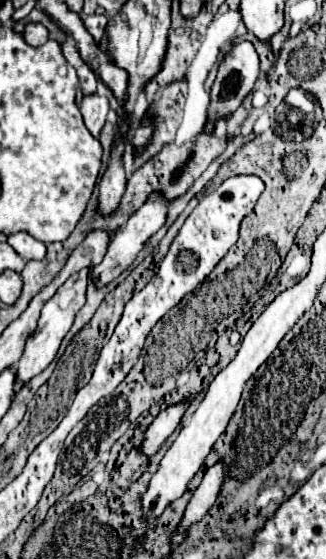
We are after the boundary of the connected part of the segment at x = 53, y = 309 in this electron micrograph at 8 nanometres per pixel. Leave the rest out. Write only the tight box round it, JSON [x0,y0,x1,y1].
[17,269,89,383]

